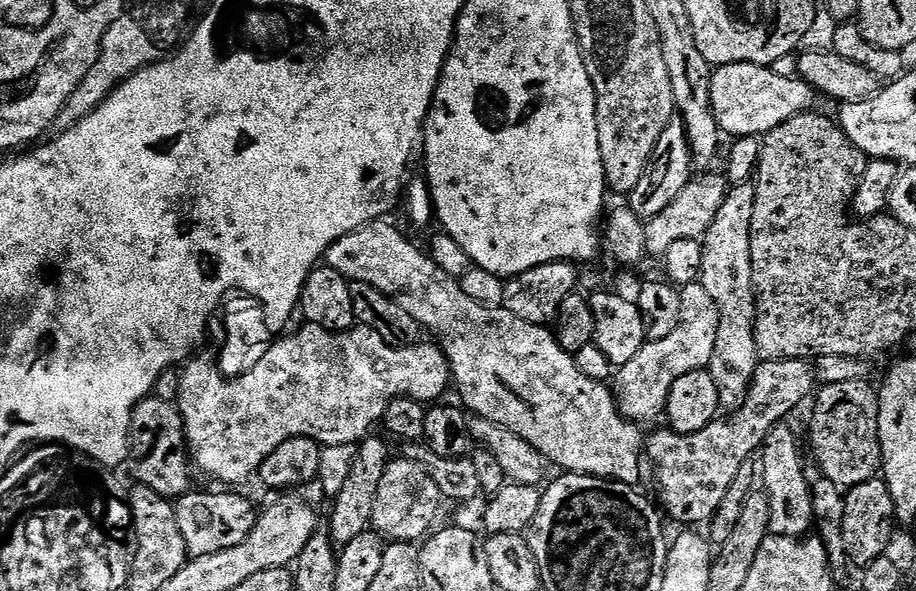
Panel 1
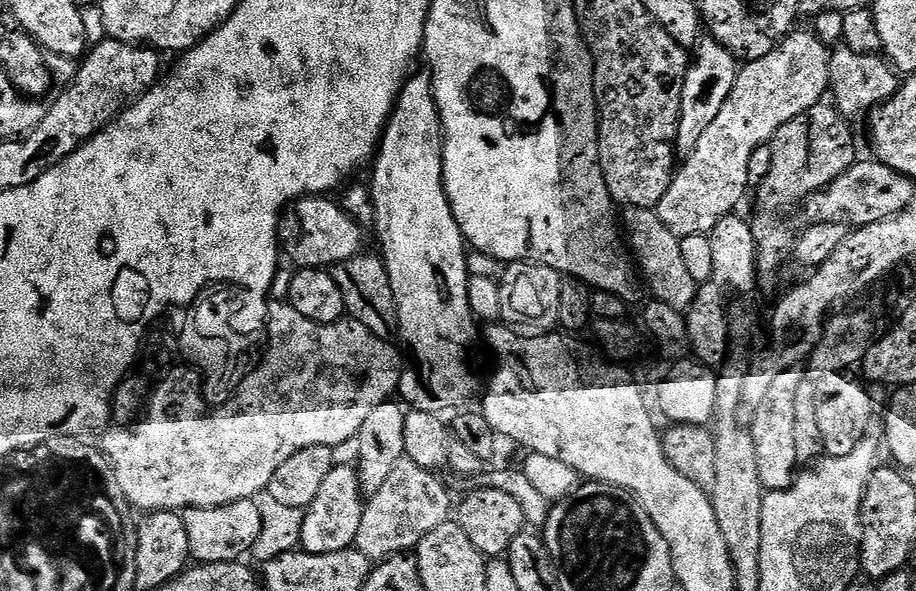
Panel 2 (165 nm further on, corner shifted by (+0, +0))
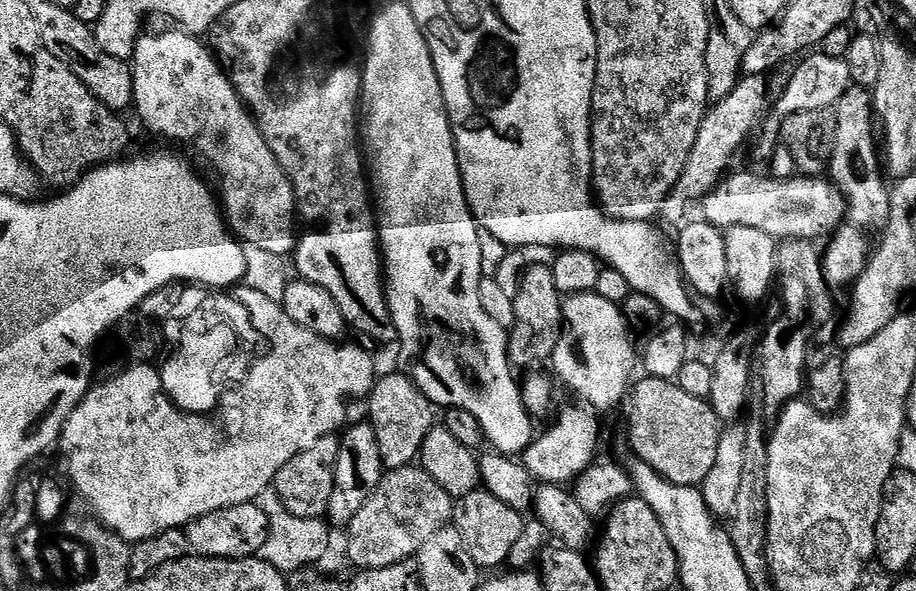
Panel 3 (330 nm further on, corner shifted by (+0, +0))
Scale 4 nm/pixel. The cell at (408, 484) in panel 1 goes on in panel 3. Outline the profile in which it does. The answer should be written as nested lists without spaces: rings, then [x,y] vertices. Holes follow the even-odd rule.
[[[419,466],[385,471],[366,506],[348,523],[348,560],[356,570],[385,568],[411,561],[438,530],[452,524],[454,498]]]

